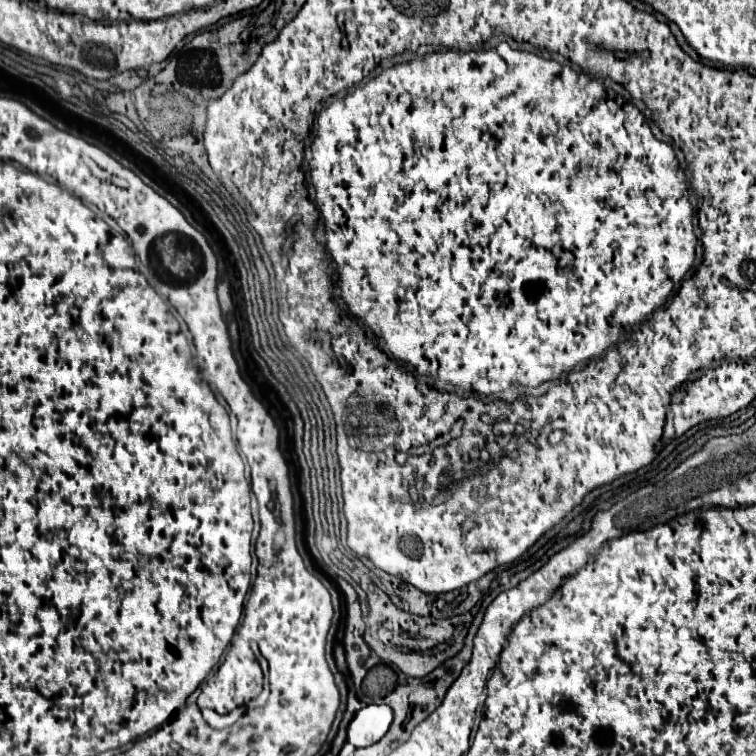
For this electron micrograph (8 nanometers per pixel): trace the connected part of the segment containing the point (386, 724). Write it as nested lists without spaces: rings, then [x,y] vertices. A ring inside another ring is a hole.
[[[368,704],[356,712],[348,726],[348,742],[356,748],[366,748],[378,742],[390,728],[394,712],[386,704]]]

